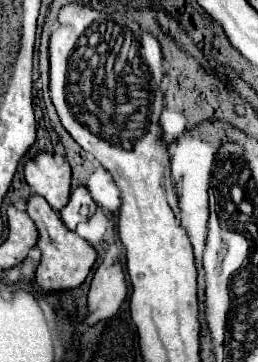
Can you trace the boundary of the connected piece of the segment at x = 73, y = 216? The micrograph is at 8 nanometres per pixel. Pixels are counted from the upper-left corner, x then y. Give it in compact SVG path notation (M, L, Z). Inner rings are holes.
M79 186L71 198L69 204L59 212L61 220L65 222L65 226L69 230L75 230L75 226L79 222L87 222L89 220L89 206L91 206L91 194L85 186Z

